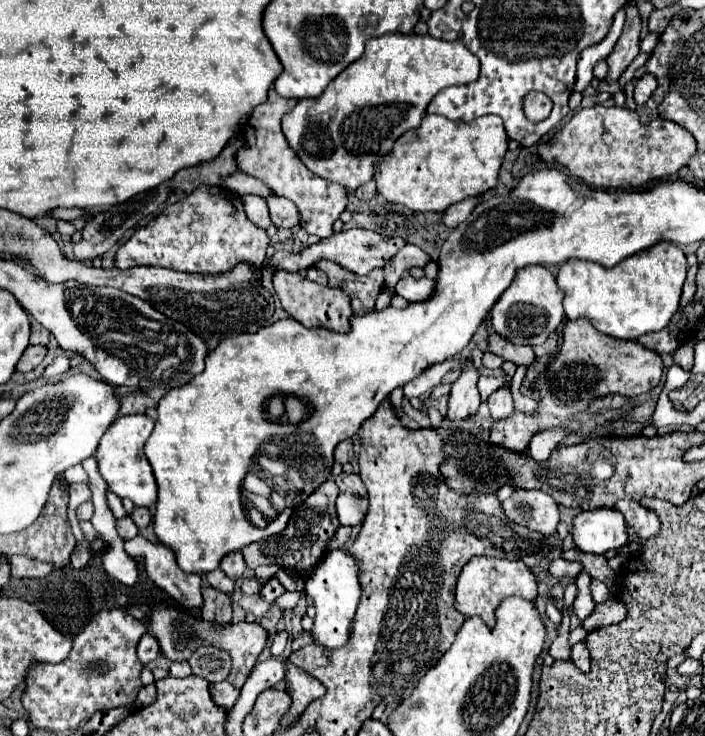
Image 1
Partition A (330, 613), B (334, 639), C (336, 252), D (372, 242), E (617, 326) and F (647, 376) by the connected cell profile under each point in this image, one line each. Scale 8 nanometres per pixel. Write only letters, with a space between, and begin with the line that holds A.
A B
C D
E
F

